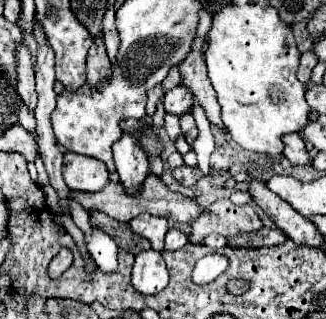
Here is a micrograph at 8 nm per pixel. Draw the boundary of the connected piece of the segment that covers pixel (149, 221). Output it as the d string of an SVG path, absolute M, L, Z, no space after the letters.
M139 214L135 216L135 220L129 222L131 230L143 238L147 238L151 242L153 250L163 250L163 240L165 234L169 230L169 222L167 218L159 218L159 216L151 216L151 214Z

